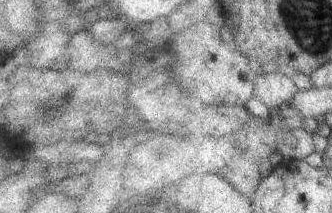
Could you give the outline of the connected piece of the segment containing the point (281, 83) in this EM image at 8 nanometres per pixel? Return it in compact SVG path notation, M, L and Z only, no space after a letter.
M264 72L257 78L254 97L265 103L274 113L283 105L291 104L299 86L283 72Z

